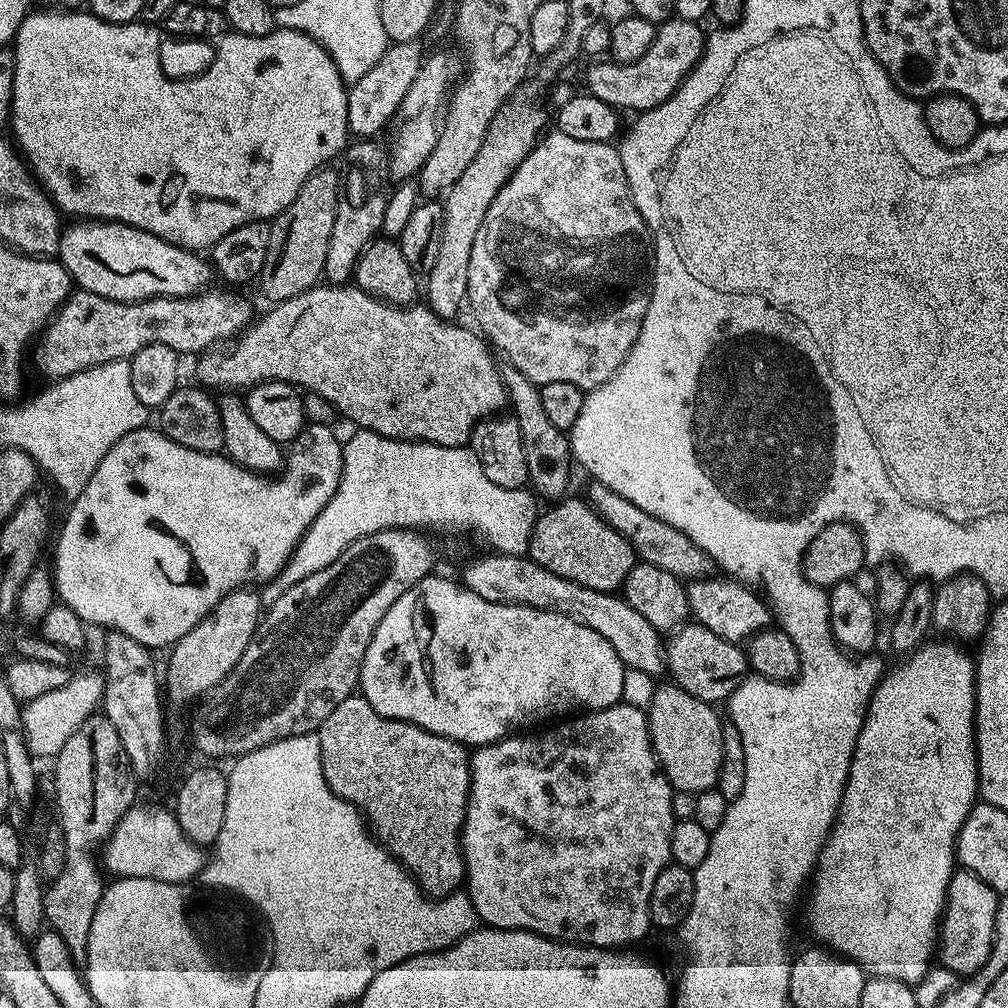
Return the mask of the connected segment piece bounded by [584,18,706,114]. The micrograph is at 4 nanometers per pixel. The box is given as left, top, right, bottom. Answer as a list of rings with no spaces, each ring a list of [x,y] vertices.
[[[669,18],[656,28],[654,42],[650,42],[650,50],[642,54],[629,64],[617,64],[615,62],[592,62],[588,68],[588,73],[584,76],[584,84],[587,95],[598,98],[606,102],[610,107],[617,110],[629,108],[632,114],[639,114],[666,102],[678,90],[678,86],[696,68],[696,63],[702,58],[704,53],[704,42],[706,39],[705,29],[700,29],[701,25],[695,20],[682,20],[679,18]]]

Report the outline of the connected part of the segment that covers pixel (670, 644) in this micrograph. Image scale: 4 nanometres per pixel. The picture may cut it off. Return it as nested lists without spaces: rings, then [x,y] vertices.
[[[688,622],[667,637],[666,672],[679,688],[694,694],[694,698],[724,702],[738,690],[750,669],[747,651],[740,644],[718,638],[718,634],[714,634],[714,630],[706,630],[706,626]]]

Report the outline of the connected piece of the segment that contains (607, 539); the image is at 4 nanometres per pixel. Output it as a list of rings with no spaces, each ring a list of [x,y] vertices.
[[[568,499],[553,503],[549,512],[537,515],[528,543],[528,559],[562,578],[570,578],[570,582],[590,586],[590,590],[616,592],[638,562],[635,550],[595,512],[587,499]]]

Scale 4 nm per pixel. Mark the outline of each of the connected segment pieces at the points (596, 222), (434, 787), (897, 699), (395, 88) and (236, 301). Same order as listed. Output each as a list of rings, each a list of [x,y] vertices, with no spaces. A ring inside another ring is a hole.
[[[559,130],[550,132],[518,165],[512,177],[505,182],[500,193],[494,198],[490,210],[486,210],[486,218],[478,230],[478,238],[474,238],[474,250],[470,250],[467,303],[470,308],[472,304],[473,310],[476,311],[476,320],[481,328],[479,331],[485,341],[497,353],[500,351],[507,363],[518,366],[518,370],[522,370],[526,378],[530,378],[538,385],[550,382],[570,382],[579,388],[591,390],[602,386],[620,369],[642,330],[642,322],[646,318],[646,310],[650,306],[652,297],[656,249],[652,242],[652,234],[648,231],[648,224],[642,218],[638,206],[632,200],[632,192],[628,189],[628,179],[626,170],[622,166],[619,147],[608,142],[590,142],[582,138],[570,138],[570,134]]]
[[[353,694],[342,702],[338,702],[338,706],[334,706],[330,718],[326,718],[326,722],[320,724],[318,735],[320,738],[322,774],[324,775],[324,780],[330,786],[330,790],[334,794],[341,796],[347,804],[353,804],[355,808],[360,809],[370,825],[375,839],[379,840],[400,861],[401,866],[419,884],[420,891],[425,896],[439,898],[441,896],[449,896],[450,893],[457,891],[465,883],[464,855],[460,853],[460,828],[464,825],[464,815],[468,809],[468,791],[472,785],[472,766],[469,749],[465,745],[458,743],[457,740],[451,740],[445,736],[428,732],[426,729],[418,727],[417,724],[411,724],[405,720],[391,720],[382,714],[378,714],[374,710],[374,706],[370,706],[370,702],[363,694]]]
[[[938,638],[925,642],[915,652],[905,655],[896,669],[885,671],[880,685],[874,690],[872,701],[868,703],[868,715],[856,739],[856,749],[850,762],[848,781],[844,787],[844,797],[836,812],[836,820],[828,833],[828,840],[816,867],[810,877],[816,883],[812,892],[812,909],[808,912],[808,924],[821,945],[846,956],[873,976],[889,976],[913,986],[928,972],[928,959],[933,958],[938,944],[938,929],[948,898],[948,886],[954,869],[958,864],[956,839],[970,814],[973,804],[978,800],[978,765],[976,762],[976,664],[959,648],[959,643],[947,644],[947,639]]]
[[[407,40],[404,44],[389,43],[388,48],[378,58],[377,64],[358,82],[348,88],[348,131],[356,138],[376,138],[384,127],[393,123],[402,98],[406,98],[406,90],[414,82],[418,70],[424,65],[426,49],[420,40]]]
[[[73,290],[36,337],[30,364],[49,381],[102,366],[106,362],[131,360],[142,346],[170,346],[181,354],[203,354],[218,342],[232,342],[253,323],[252,304],[232,292],[205,290],[195,296],[151,296],[145,300],[111,300],[102,294]]]

